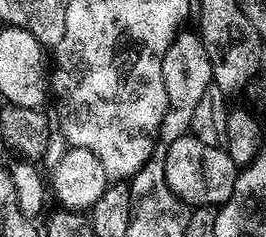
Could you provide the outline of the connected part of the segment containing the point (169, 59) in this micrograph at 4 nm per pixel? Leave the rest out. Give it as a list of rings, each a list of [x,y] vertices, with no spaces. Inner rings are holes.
[[[181,30],[170,42],[162,58],[162,82],[166,82],[168,113],[162,118],[158,140],[161,145],[167,146],[178,138],[189,135],[194,110],[198,107],[202,94],[213,87],[211,58],[195,31]]]

